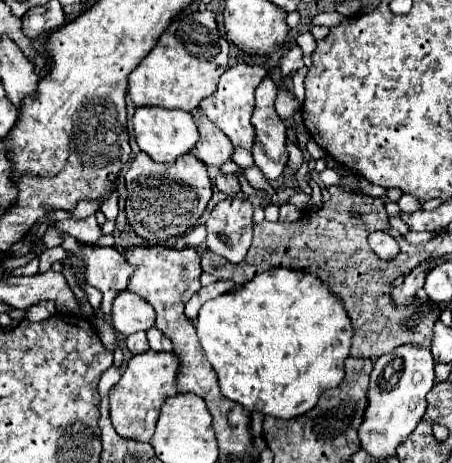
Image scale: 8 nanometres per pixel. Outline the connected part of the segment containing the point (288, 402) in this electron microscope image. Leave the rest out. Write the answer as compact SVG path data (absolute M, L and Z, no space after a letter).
M270 270L258 274L244 286L208 300L196 318L196 330L206 360L218 374L226 398L242 404L248 412L270 414L282 420L306 414L316 406L320 394L336 388L344 378L344 360L350 354L352 324L342 302L312 274L292 270Z

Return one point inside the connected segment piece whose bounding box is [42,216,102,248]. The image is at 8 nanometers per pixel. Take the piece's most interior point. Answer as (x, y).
(88, 230)

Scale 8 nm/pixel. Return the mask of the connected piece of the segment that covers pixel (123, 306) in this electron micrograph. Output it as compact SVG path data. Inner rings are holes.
M122 290L114 302L112 302L112 326L124 334L130 336L138 330L150 330L154 326L154 308L140 298L138 294L130 292L130 290Z

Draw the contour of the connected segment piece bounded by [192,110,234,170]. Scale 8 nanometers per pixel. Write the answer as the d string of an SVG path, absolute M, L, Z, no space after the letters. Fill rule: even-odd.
M198 110L192 112L194 122L200 132L200 140L196 144L196 158L200 158L210 170L220 170L224 162L232 158L234 146L228 136L224 136L218 126L214 126L204 114Z

